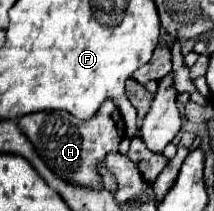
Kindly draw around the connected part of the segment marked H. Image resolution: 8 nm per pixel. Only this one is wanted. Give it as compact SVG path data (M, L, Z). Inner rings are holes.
M104 101L96 115L88 121L80 121L66 111L42 111L24 115L22 119L18 119L18 125L32 141L44 163L58 177L68 183L92 189L102 189L96 165L102 163L108 153L116 153L118 143L124 139L124 121L112 101Z

